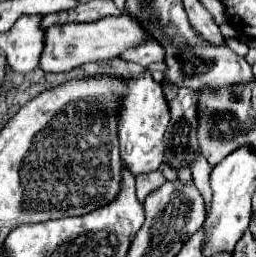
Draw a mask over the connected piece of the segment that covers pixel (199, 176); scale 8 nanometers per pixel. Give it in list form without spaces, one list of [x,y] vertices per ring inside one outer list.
[[[201,157],[201,159],[197,159],[197,163],[193,163],[191,173],[193,173],[193,183],[195,183],[195,187],[199,189],[199,193],[203,193],[203,199],[205,199],[205,215],[209,215],[209,209],[211,209],[211,197],[213,197],[211,185],[209,185],[211,165]]]

